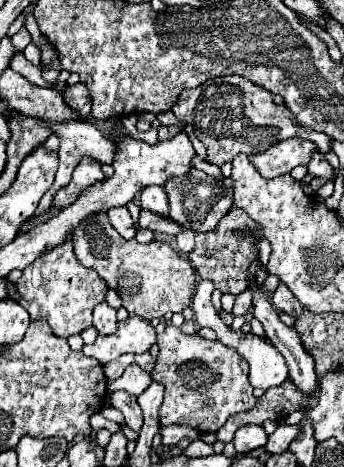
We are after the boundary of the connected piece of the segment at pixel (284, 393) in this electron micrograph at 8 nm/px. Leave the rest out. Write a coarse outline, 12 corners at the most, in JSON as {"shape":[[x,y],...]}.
{"shape":[[287,378],[259,396],[251,410],[239,412],[217,430],[231,442],[245,424],[281,422],[295,410],[317,406],[319,390],[301,394]]}

